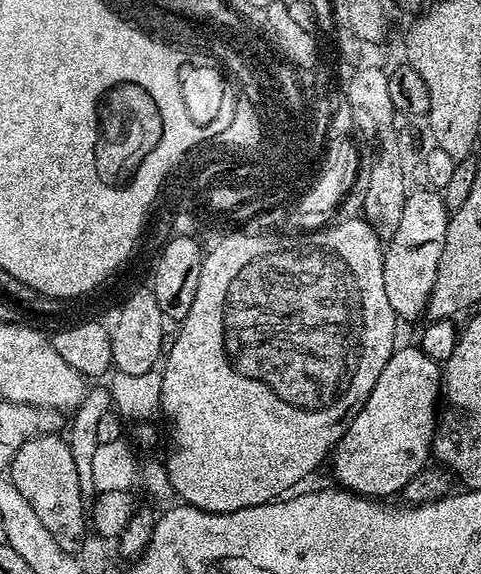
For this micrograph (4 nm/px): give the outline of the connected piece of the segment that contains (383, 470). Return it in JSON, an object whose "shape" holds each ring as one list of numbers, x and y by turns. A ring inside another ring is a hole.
{"shape":[[399,346,394,352,394,356,388,361,388,365,384,365,384,373,380,373,380,377,376,380,376,385,372,385,372,393,368,393,366,404,360,409,360,413,356,413,356,417,348,425,348,429,342,434,342,439,335,445,332,452,332,463,334,459,334,475,338,478,337,486,347,491,352,491,356,495,364,495,367,497,386,497,382,495,397,496,406,486,408,481,412,481,412,477,416,477,416,473,420,473,422,468,427,466,432,459,432,448,434,445,434,428,436,420,440,414,440,392,442,391,442,371,439,364,429,359,422,351,421,346,414,347]]}

